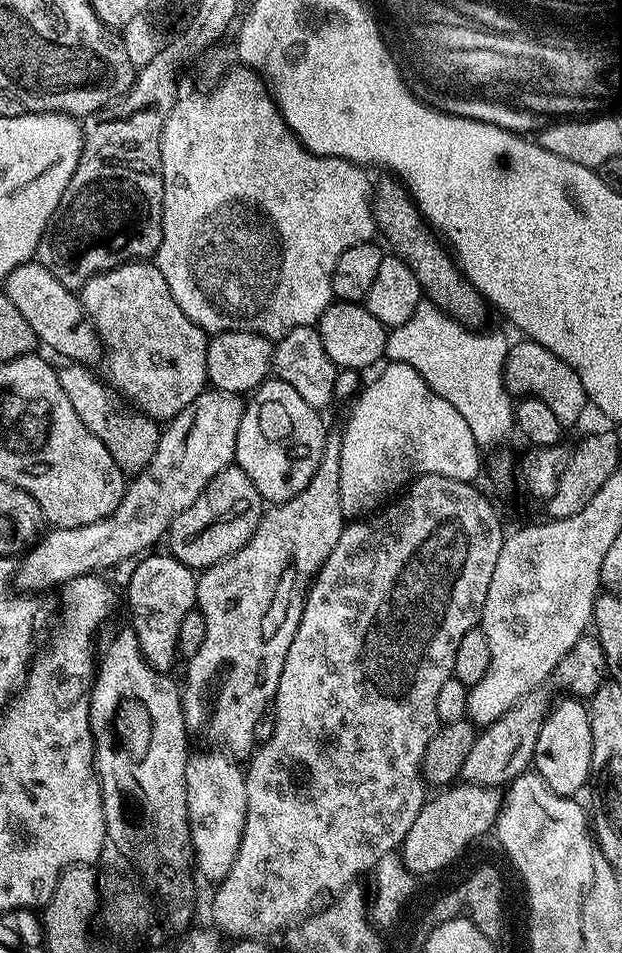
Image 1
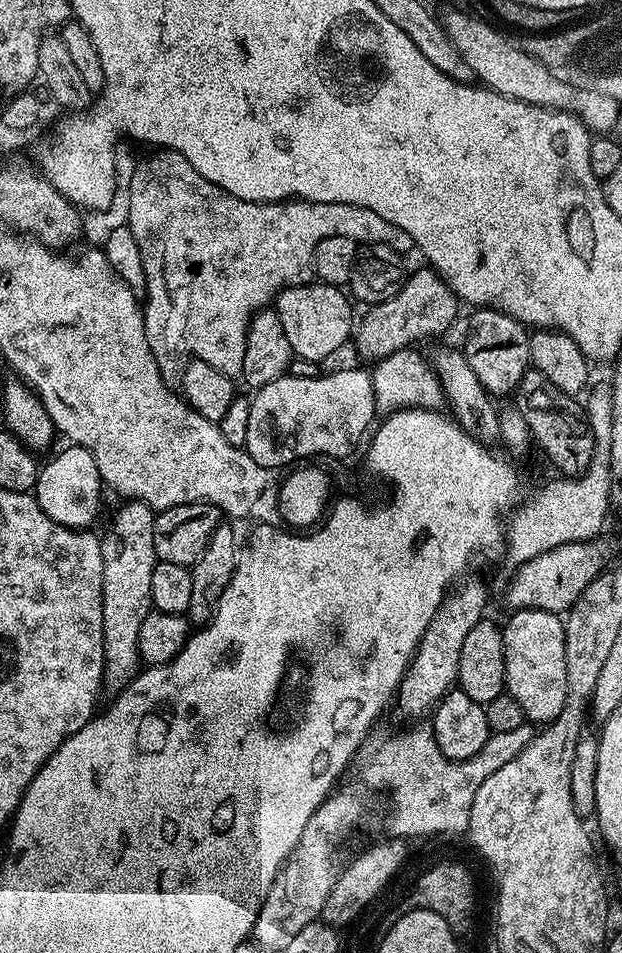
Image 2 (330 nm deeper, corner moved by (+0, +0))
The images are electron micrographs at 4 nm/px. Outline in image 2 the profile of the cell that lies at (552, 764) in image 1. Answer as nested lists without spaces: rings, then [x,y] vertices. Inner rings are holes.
[[[522,608],[511,615],[502,624],[506,654],[504,687],[507,695],[522,706],[525,717],[533,725],[551,724],[558,714],[562,714],[562,706],[566,706],[568,697],[564,621],[557,613],[541,608]]]

